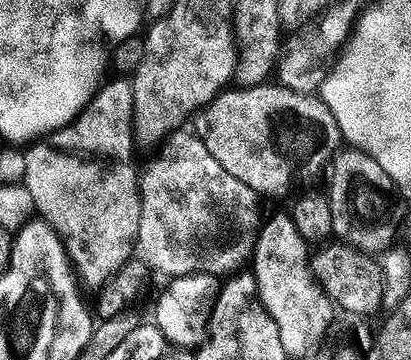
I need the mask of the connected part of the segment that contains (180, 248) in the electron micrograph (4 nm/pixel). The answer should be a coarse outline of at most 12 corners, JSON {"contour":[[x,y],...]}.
{"contour":[[195,132],[139,176],[137,260],[231,275],[261,198]]}

